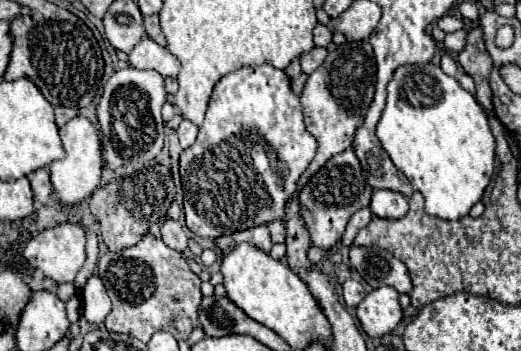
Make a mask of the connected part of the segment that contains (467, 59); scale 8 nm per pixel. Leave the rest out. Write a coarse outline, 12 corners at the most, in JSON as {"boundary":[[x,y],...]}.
{"boundary":[[473,27],[457,57],[475,79],[477,101],[493,115],[489,75],[491,57],[483,45],[483,31]]}

